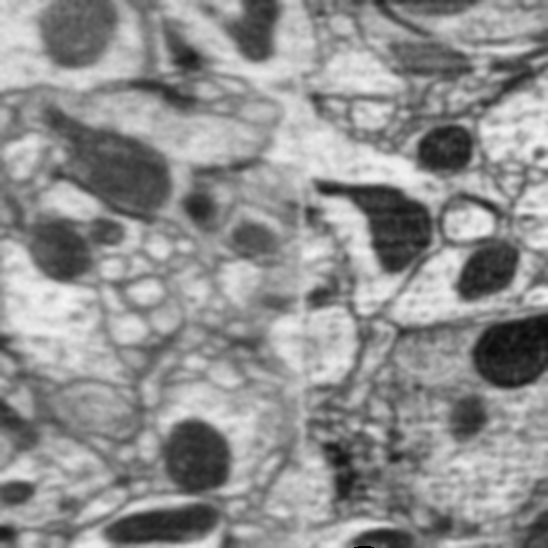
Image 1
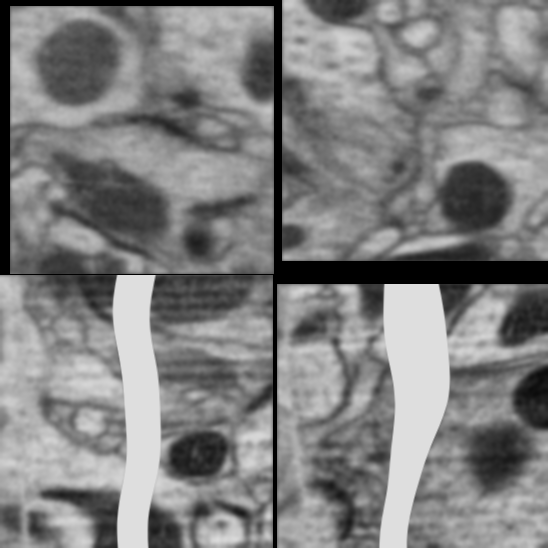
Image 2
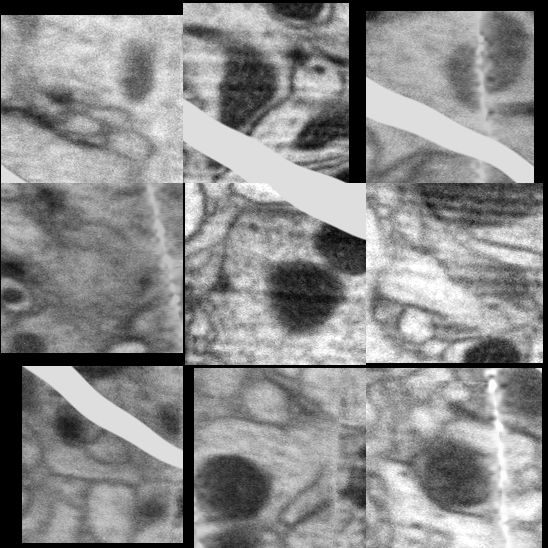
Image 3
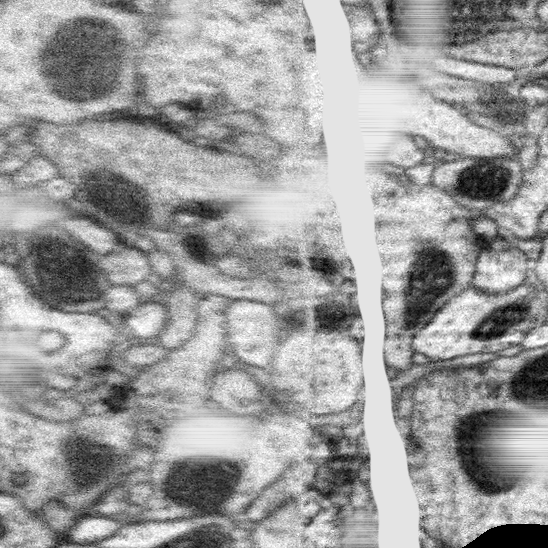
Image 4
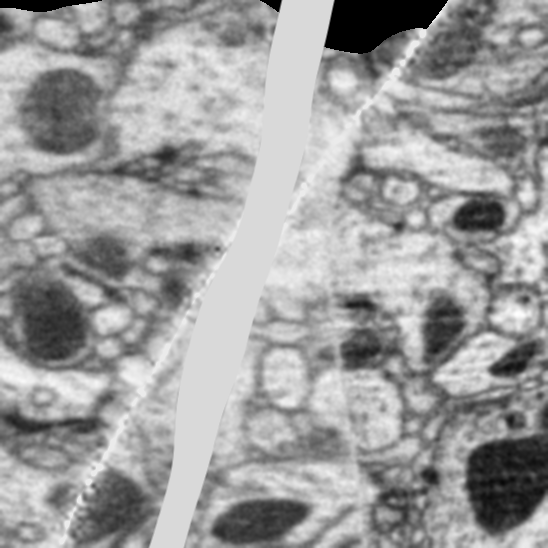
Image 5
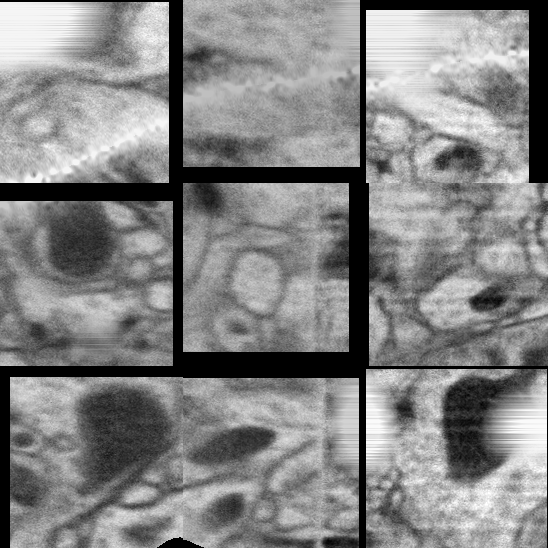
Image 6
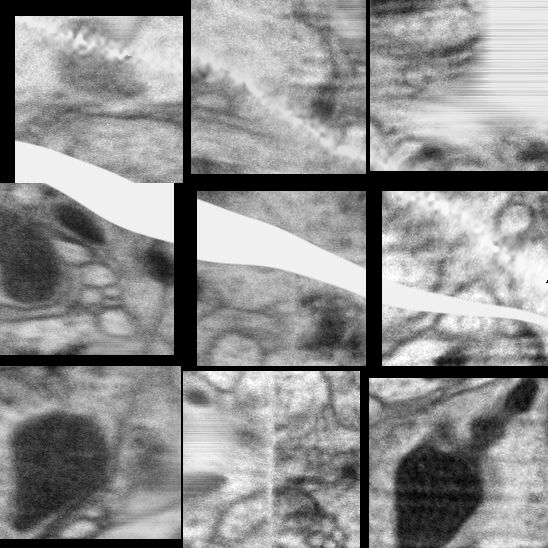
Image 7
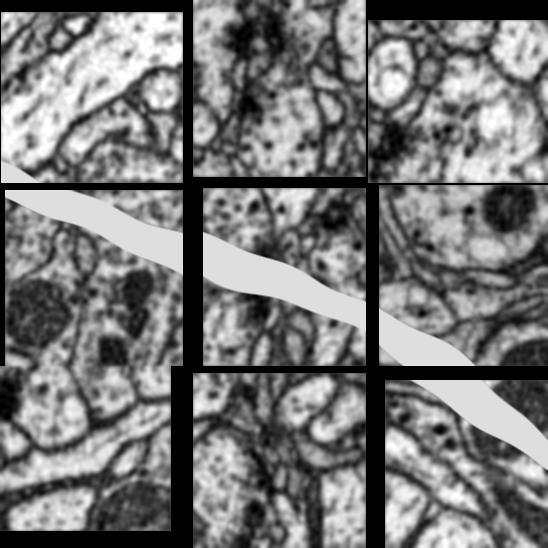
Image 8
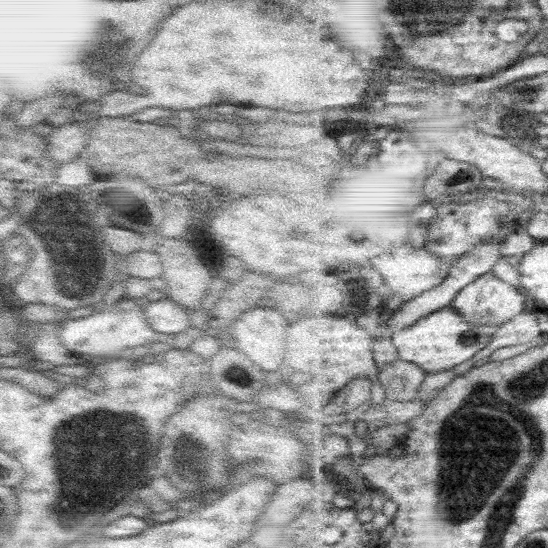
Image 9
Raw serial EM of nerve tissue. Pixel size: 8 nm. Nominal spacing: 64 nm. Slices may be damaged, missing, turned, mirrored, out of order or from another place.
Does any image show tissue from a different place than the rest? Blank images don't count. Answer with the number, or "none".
8

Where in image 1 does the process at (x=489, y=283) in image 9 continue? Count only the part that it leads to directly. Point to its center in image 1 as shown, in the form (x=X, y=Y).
(x=468, y=222)

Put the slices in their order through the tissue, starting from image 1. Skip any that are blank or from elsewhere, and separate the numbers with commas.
1, 2, 3, 4, 5, 6, 7, 9

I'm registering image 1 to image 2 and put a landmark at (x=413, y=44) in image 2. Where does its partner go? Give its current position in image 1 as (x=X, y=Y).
(x=136, y=301)

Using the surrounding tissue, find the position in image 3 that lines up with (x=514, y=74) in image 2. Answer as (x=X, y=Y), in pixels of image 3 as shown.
(x=275, y=374)

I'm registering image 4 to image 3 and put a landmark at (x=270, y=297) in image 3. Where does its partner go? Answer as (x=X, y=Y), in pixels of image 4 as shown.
(x=464, y=453)

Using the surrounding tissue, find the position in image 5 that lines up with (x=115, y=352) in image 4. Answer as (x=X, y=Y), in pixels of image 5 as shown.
(x=105, y=404)

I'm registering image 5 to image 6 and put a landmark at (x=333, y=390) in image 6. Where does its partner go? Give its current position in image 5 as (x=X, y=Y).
(x=365, y=456)

